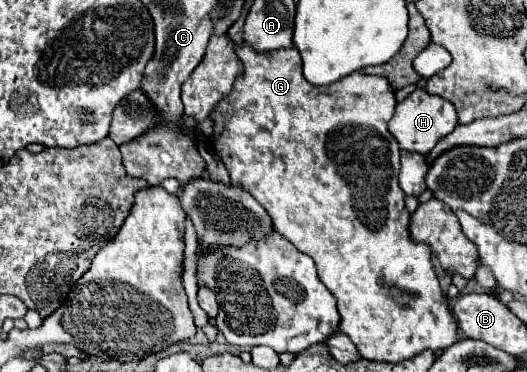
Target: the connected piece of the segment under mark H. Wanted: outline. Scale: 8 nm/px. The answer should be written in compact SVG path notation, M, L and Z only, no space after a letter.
M417 88L403 102L399 102L395 106L395 114L389 122L389 130L395 136L395 140L399 142L399 146L407 152L419 152L423 156L427 156L435 148L439 138L445 138L447 134L451 134L451 130L455 126L457 126L455 106L451 106L451 102L439 98L437 94L429 94L425 88Z

